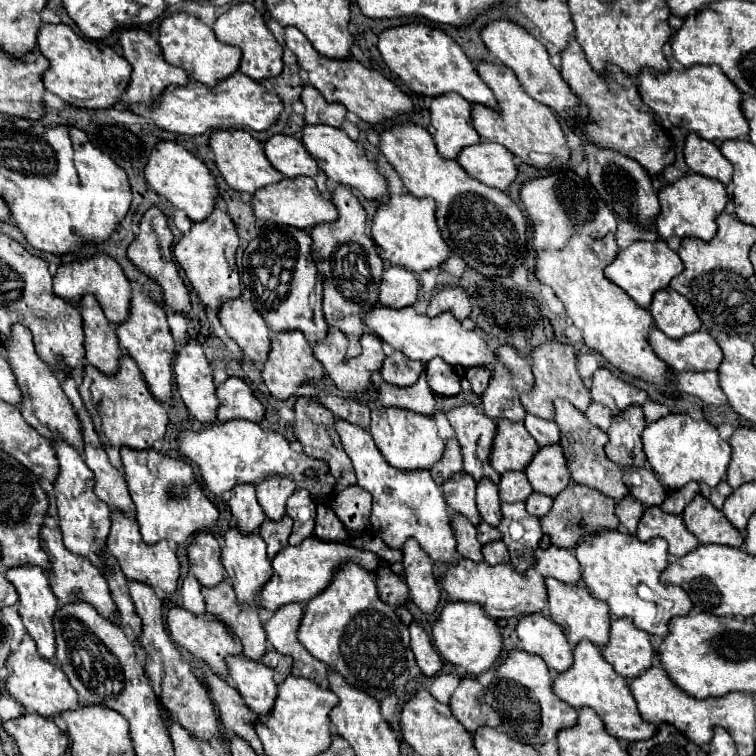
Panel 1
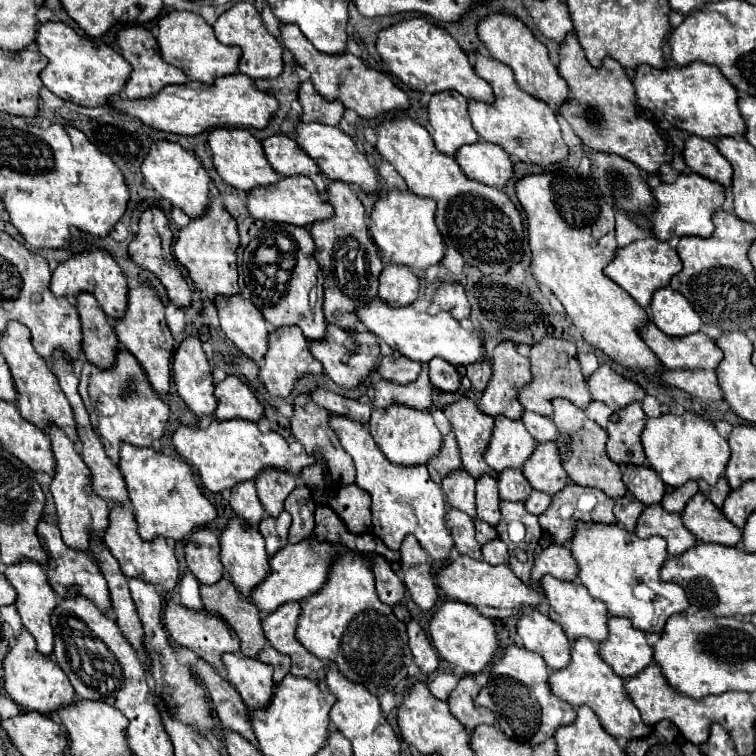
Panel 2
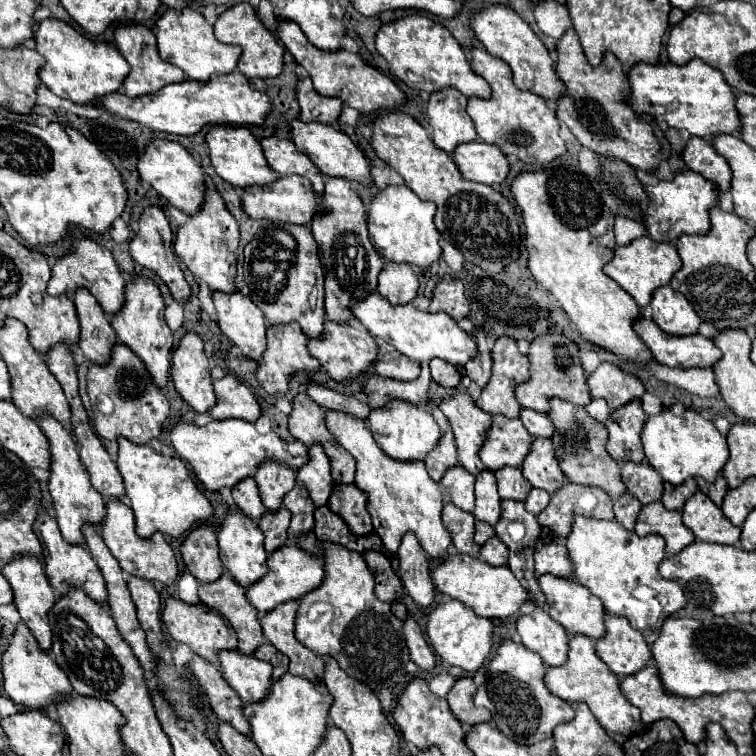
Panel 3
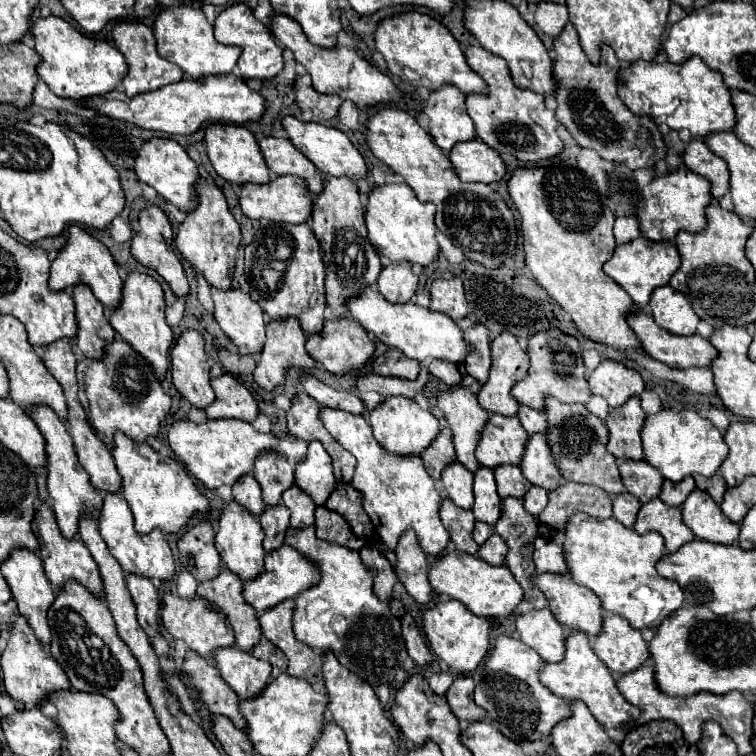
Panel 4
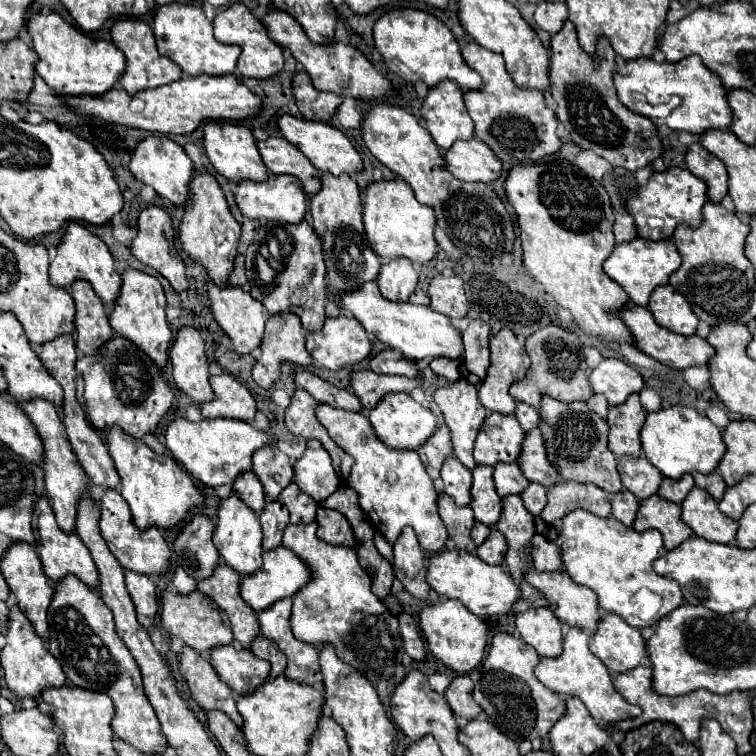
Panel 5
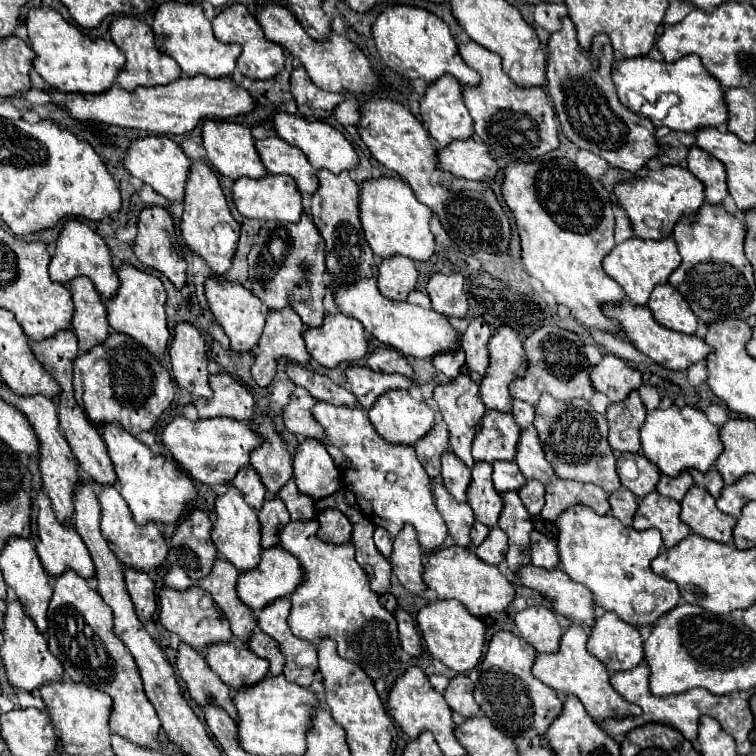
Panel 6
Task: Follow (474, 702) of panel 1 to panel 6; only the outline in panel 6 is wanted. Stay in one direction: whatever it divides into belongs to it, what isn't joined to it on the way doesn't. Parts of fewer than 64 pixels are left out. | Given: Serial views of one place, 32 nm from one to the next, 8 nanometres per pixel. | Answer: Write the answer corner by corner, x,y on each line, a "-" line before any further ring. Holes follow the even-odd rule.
458,674
450,680
448,688
444,690
444,698
448,702
448,706
462,714
464,718
470,718
470,716
476,716
480,712
478,704
474,702
474,696
472,696
472,682
468,676
464,674

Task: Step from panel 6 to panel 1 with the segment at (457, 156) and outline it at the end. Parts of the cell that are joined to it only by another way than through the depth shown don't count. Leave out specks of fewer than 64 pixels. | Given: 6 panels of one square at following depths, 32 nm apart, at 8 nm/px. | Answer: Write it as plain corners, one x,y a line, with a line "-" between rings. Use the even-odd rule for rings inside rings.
492,142
466,146
456,160
468,172
468,176
498,190
506,190
518,174
512,154
500,144

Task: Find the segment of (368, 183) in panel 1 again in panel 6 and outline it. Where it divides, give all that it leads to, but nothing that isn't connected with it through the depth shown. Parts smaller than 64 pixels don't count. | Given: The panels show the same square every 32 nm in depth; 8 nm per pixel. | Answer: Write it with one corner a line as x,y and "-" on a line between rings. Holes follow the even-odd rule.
278,112
272,120
274,124
274,130
278,134
280,140
300,148
308,162
312,166
316,166
316,170
320,168
328,168
332,170
334,174
342,172
342,170
350,170
354,168
354,164
358,162
358,156
354,152
354,148
350,146
350,142
342,136
342,132
338,132
334,126
326,124
326,122
320,122
320,120
308,120
304,116
298,116
298,114
288,114
288,112

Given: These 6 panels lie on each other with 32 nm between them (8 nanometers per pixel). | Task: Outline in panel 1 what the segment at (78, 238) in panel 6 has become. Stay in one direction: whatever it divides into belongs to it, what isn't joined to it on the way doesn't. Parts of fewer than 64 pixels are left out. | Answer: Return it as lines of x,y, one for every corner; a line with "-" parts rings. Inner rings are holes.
98,252
98,254
92,254
90,258
78,258
78,260
66,262
62,266
58,266
52,282
54,282
54,294
64,298
64,300
70,300
70,302
78,302
80,296
84,296
84,294
96,296
96,300
100,302
106,318
112,324
120,324
120,320
124,322
126,316
128,316
130,282
124,276
118,262
112,260
108,254

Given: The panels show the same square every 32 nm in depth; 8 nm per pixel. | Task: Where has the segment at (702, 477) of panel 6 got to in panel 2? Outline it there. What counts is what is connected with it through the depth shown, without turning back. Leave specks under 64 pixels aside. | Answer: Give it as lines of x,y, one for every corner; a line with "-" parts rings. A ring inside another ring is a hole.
722,476
714,486
708,488
708,498
710,498
718,508
722,508
722,502
724,502
724,498
728,496
728,492
730,492
730,486
728,486
726,478

